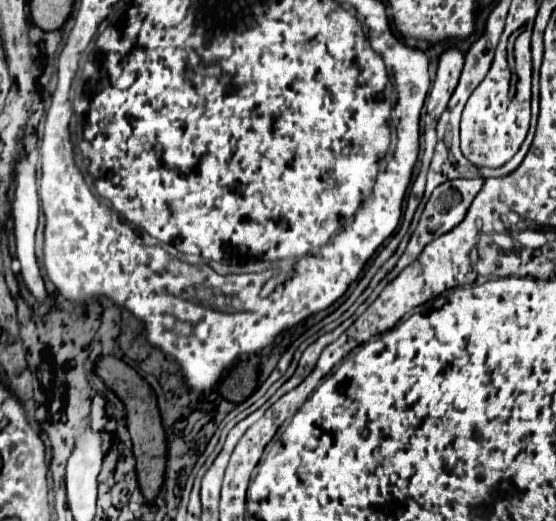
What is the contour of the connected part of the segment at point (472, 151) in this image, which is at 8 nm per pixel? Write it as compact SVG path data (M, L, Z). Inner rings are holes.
M505 25L505 33L501 39L500 48L496 49L492 65L487 77L481 81L481 85L471 93L469 105L463 109L461 117L461 151L469 163L475 167L503 167L521 147L527 129L529 129L529 109L531 109L531 65L521 65L523 69L517 69L519 73L519 85L515 91L515 97L511 99L507 95L511 71L507 63L507 37L517 31L517 25Z

